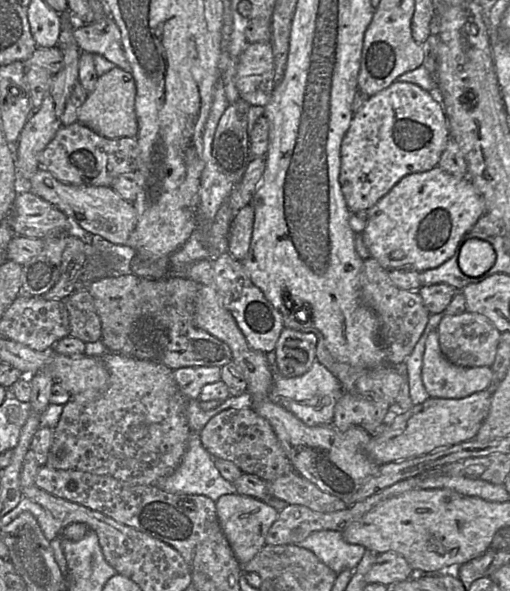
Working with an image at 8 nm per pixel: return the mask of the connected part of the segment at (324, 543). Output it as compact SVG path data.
M333 530L312 532L297 545L314 553L336 574L345 569L354 570L366 551L362 545L346 542L340 531Z

